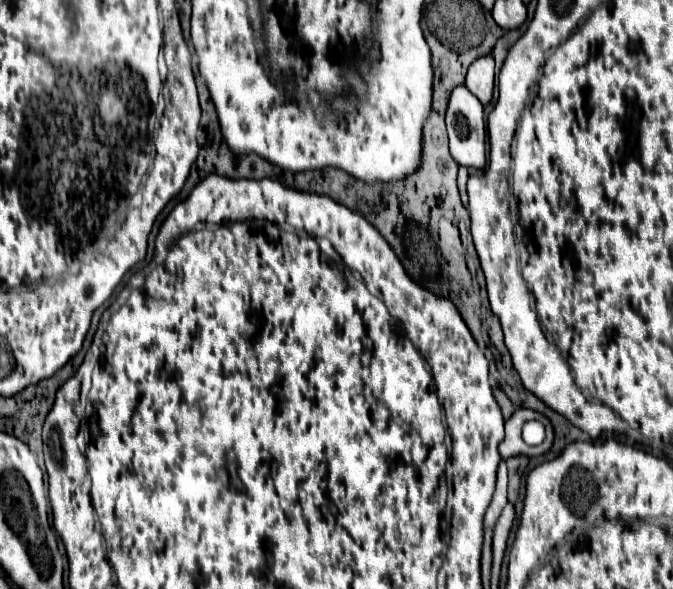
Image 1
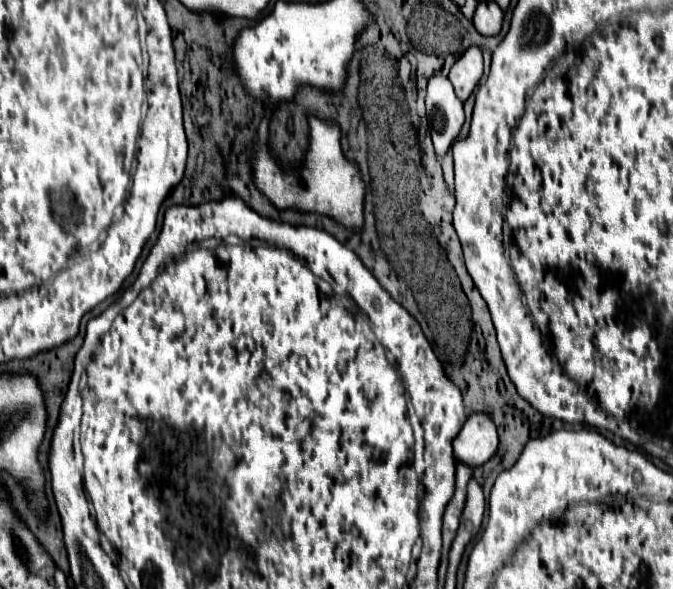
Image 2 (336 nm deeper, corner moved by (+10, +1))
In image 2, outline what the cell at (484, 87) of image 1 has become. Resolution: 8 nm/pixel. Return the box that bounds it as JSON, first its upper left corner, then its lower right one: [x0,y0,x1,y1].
[450,47,482,101]

